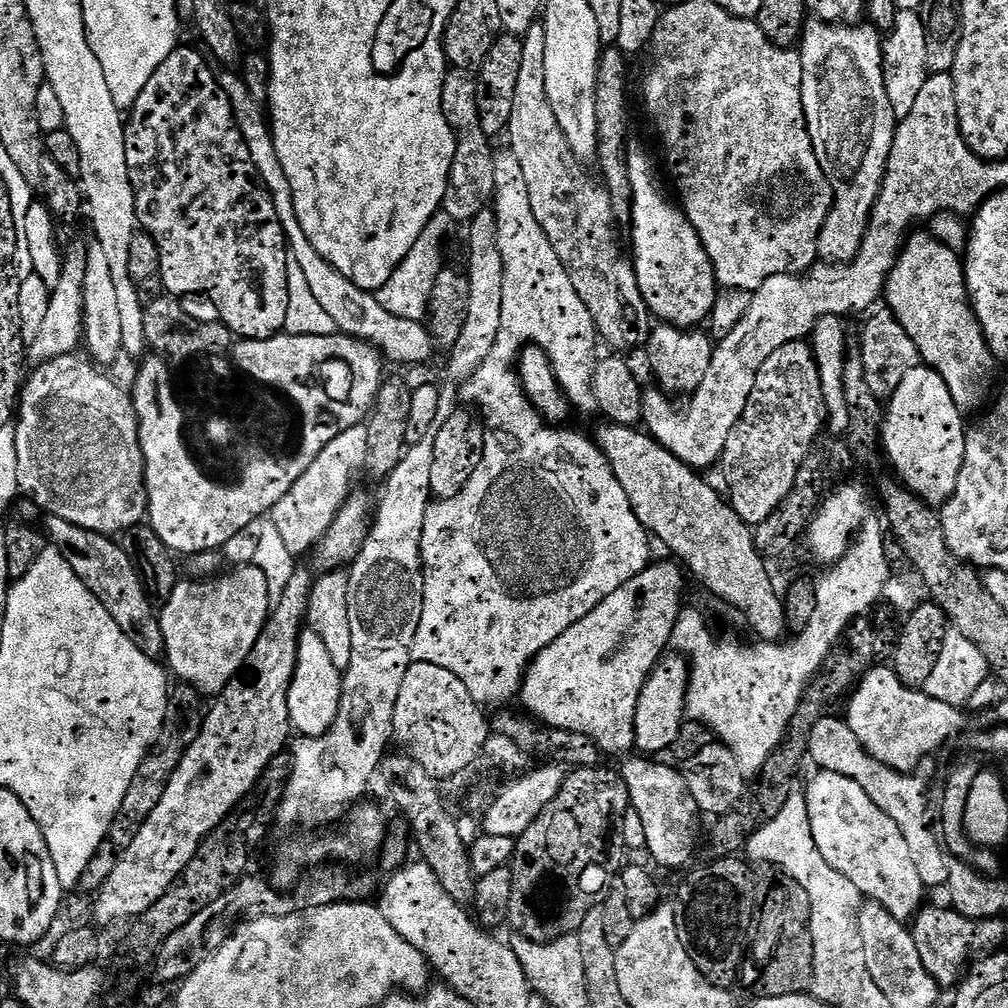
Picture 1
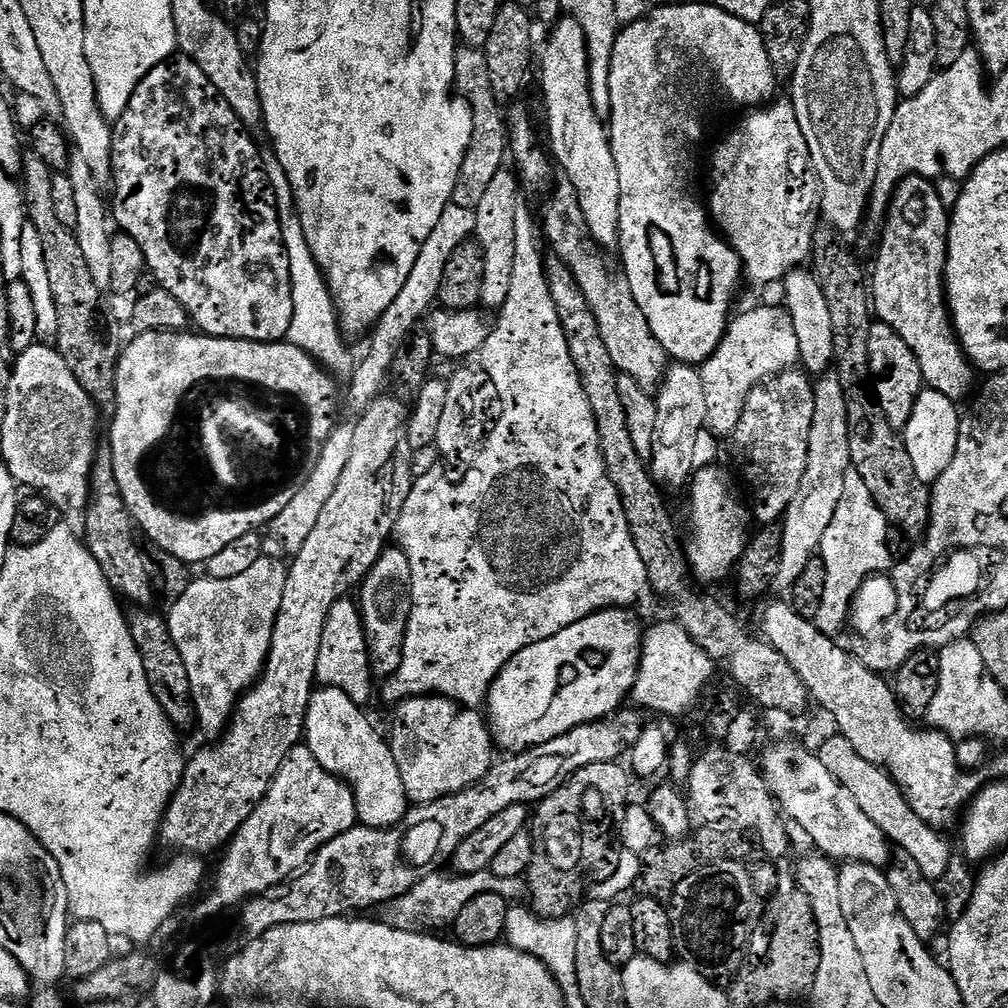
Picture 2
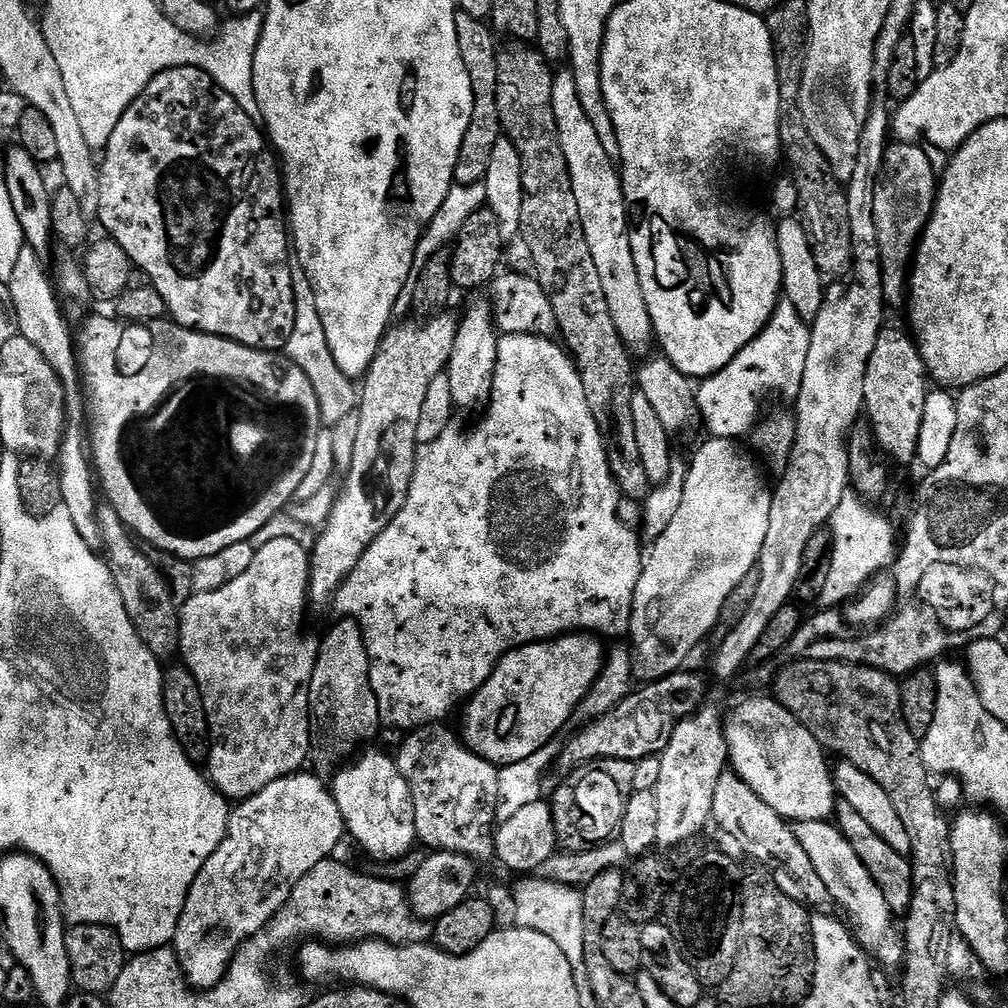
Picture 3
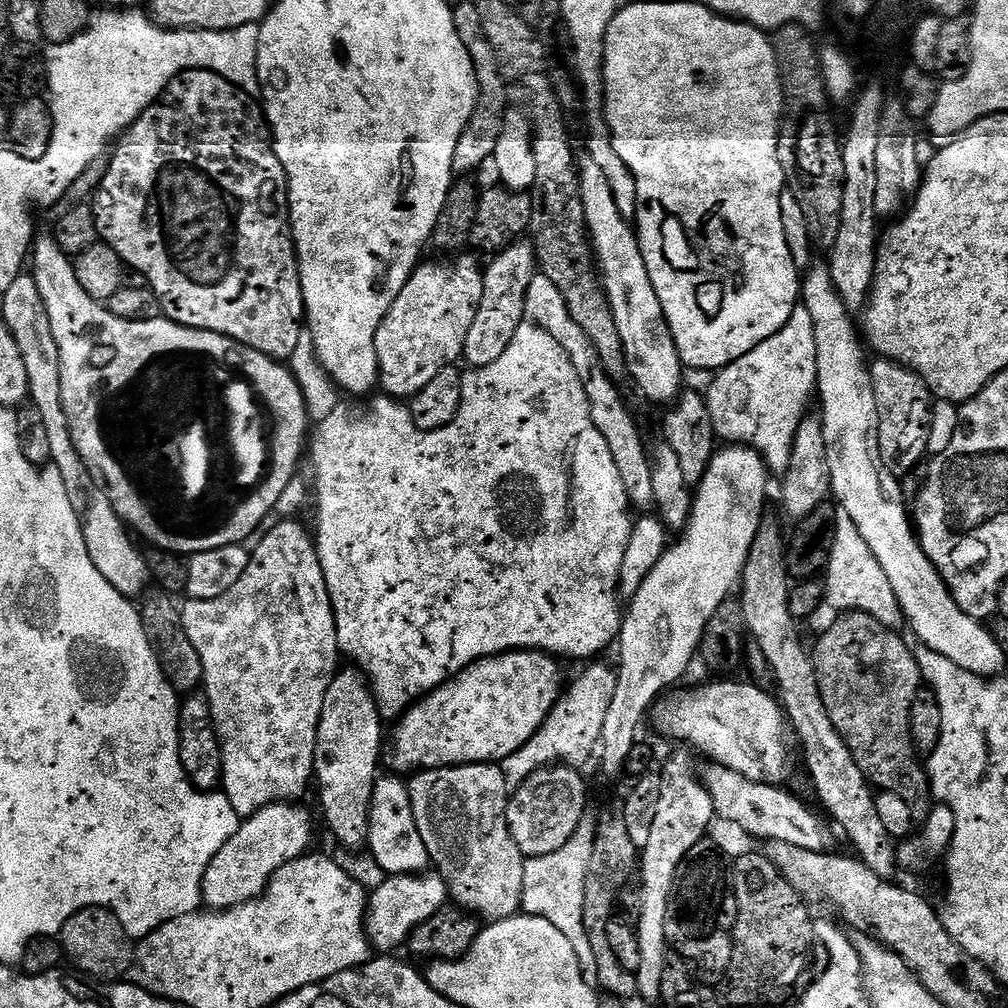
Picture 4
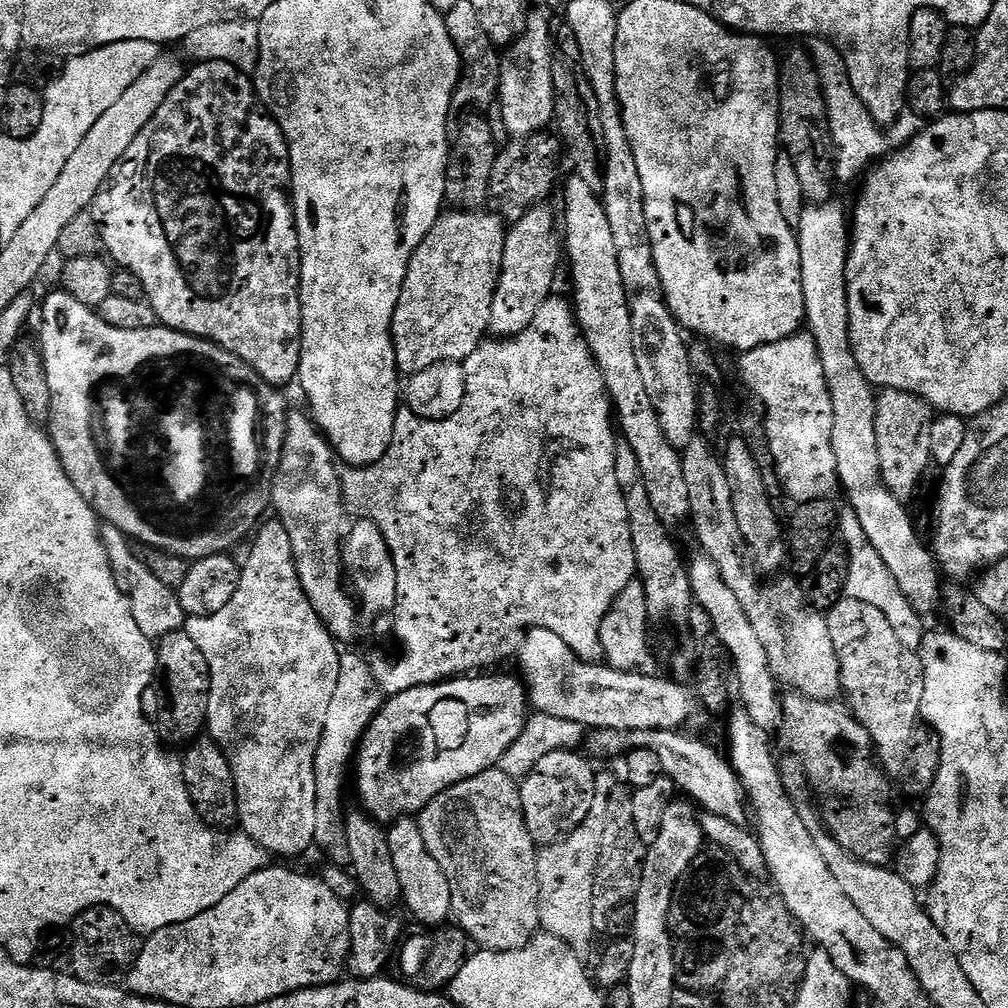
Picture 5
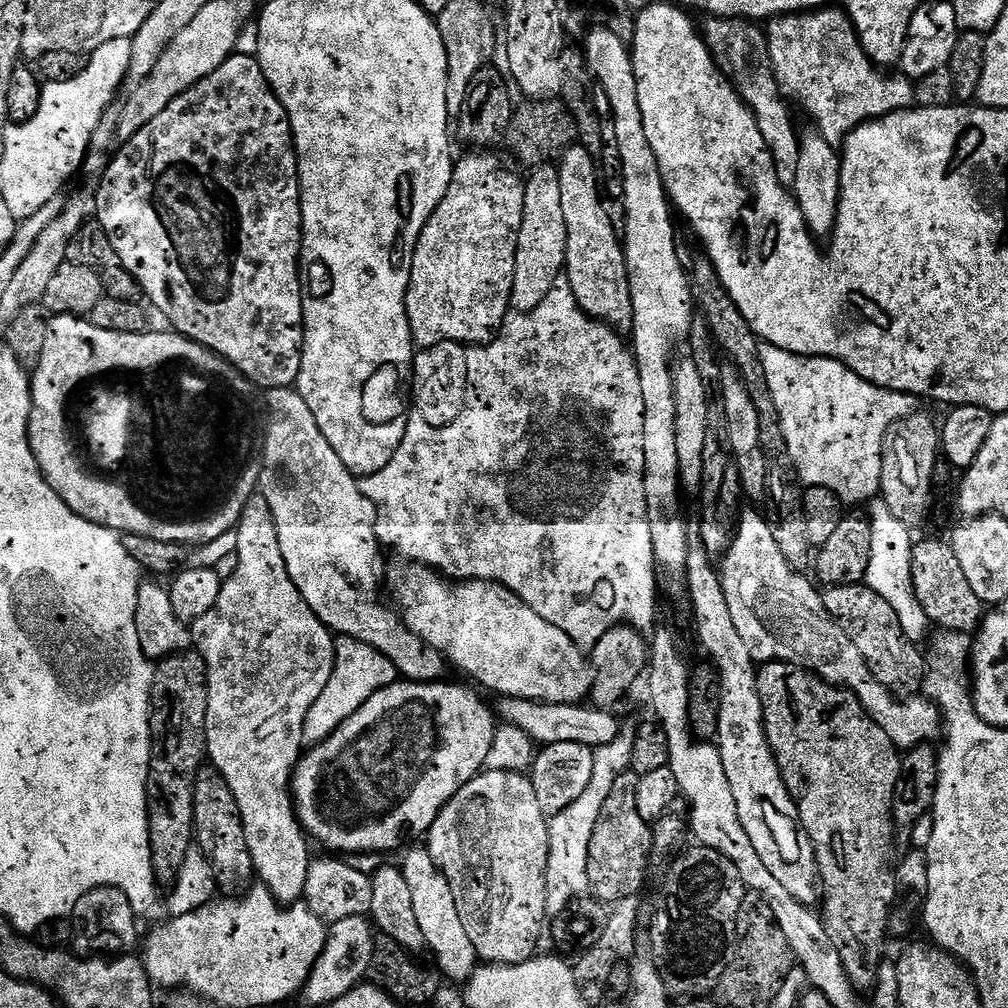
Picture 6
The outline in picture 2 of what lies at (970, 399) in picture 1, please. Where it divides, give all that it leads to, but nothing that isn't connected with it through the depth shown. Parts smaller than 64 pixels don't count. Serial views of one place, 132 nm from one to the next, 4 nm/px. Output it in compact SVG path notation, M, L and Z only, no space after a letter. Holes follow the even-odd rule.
M907 176L896 187L892 201L888 205L888 214L884 217L880 236L880 249L876 252L876 265L870 268L870 299L877 321L890 326L910 346L918 366L922 370L925 385L931 391L946 394L946 398L957 402L968 391L971 393L974 365L964 355L964 347L956 338L956 329L952 326L952 317L948 311L948 302L944 295L944 267L948 257L948 226L950 212L942 206L935 183L924 176Z

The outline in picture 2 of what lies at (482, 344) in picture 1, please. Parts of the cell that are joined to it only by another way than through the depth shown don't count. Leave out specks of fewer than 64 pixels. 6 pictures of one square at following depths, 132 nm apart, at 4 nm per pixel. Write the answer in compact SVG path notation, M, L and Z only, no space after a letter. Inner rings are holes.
M502 170L494 174L490 186L486 186L486 195L474 209L476 213L474 240L484 252L484 273L480 295L480 304L484 308L485 306L493 310L503 308L510 294L510 278L514 275L514 218L518 207L516 188L518 189L517 177L511 171Z

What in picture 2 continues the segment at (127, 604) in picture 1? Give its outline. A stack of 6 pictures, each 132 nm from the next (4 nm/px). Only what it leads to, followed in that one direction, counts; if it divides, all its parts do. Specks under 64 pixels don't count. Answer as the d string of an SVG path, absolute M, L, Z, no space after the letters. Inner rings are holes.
M136 606L127 613L128 629L138 646L138 654L142 658L142 666L146 670L146 678L150 682L150 690L154 698L162 706L173 728L183 730L197 723L196 707L192 701L190 690L190 674L186 674L186 662L182 662L182 654L178 654L178 646L174 646L174 638L170 634L170 626L163 615L160 616L148 606Z

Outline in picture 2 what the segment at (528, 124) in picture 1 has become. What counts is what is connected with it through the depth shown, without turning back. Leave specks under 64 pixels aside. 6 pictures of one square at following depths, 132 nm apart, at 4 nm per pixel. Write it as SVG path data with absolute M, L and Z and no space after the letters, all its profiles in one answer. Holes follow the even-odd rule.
M566 178L558 184L555 185L556 193L544 204L543 235L544 232L548 235L548 240L556 251L553 252L555 259L566 264L574 274L588 308L598 322L602 342L606 342L606 351L610 354L617 373L634 378L638 386L655 390L660 387L660 381L670 367L670 357L658 338L654 338L650 322L646 322L646 314L642 314L638 302L634 302L628 281L617 269L615 272L608 265L609 253L590 234L574 186Z

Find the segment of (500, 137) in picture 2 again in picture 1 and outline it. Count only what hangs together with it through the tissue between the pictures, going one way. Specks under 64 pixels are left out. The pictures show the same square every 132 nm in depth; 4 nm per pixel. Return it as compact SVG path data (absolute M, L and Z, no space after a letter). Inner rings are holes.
M452 70L445 75L442 114L456 135L454 162L450 166L442 210L454 222L471 222L489 207L494 196L494 151L488 145L490 137L482 130L482 122L478 122L476 82L467 71Z

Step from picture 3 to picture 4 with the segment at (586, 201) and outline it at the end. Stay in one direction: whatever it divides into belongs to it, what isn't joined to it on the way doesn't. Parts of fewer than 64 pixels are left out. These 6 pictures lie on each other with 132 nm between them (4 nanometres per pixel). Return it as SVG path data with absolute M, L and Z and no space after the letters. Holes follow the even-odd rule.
M585 160L585 164L583 161L579 165L584 220L588 223L588 235L598 265L598 275L608 298L608 308L622 338L627 375L632 375L633 382L640 387L646 399L663 406L671 405L682 391L680 383L684 380L686 369L680 362L678 346L670 334L662 302L658 302L658 294L654 294L654 286L642 258L640 237L629 217L618 210L614 190L610 188L610 178L606 178L602 166L597 160Z

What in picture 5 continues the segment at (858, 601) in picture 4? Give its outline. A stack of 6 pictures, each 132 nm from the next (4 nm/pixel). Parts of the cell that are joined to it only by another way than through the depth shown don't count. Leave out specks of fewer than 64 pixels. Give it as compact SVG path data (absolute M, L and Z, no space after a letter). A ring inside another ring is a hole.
M845 505L838 514L838 532L843 536L843 545L849 551L847 586L845 595L851 600L862 600L882 610L886 614L886 620L894 629L901 643L907 647L919 651L922 638L926 631L926 625L923 624L923 615L916 611L911 602L901 592L897 579L894 578L889 567L882 560L881 556L871 546L864 547L865 530L858 518L857 511L851 505Z

